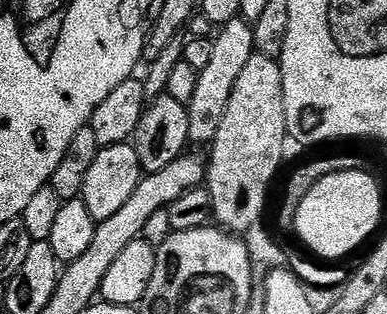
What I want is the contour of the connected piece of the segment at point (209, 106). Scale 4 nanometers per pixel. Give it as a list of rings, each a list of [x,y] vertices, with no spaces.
[[[236,17],[231,22],[223,25],[214,36],[210,62],[198,72],[194,98],[189,104],[188,135],[190,142],[210,144],[218,133],[219,125],[223,121],[223,114],[227,111],[227,102],[231,99],[231,91],[234,90],[235,82],[243,71],[244,64],[255,52],[254,31],[252,24]]]

